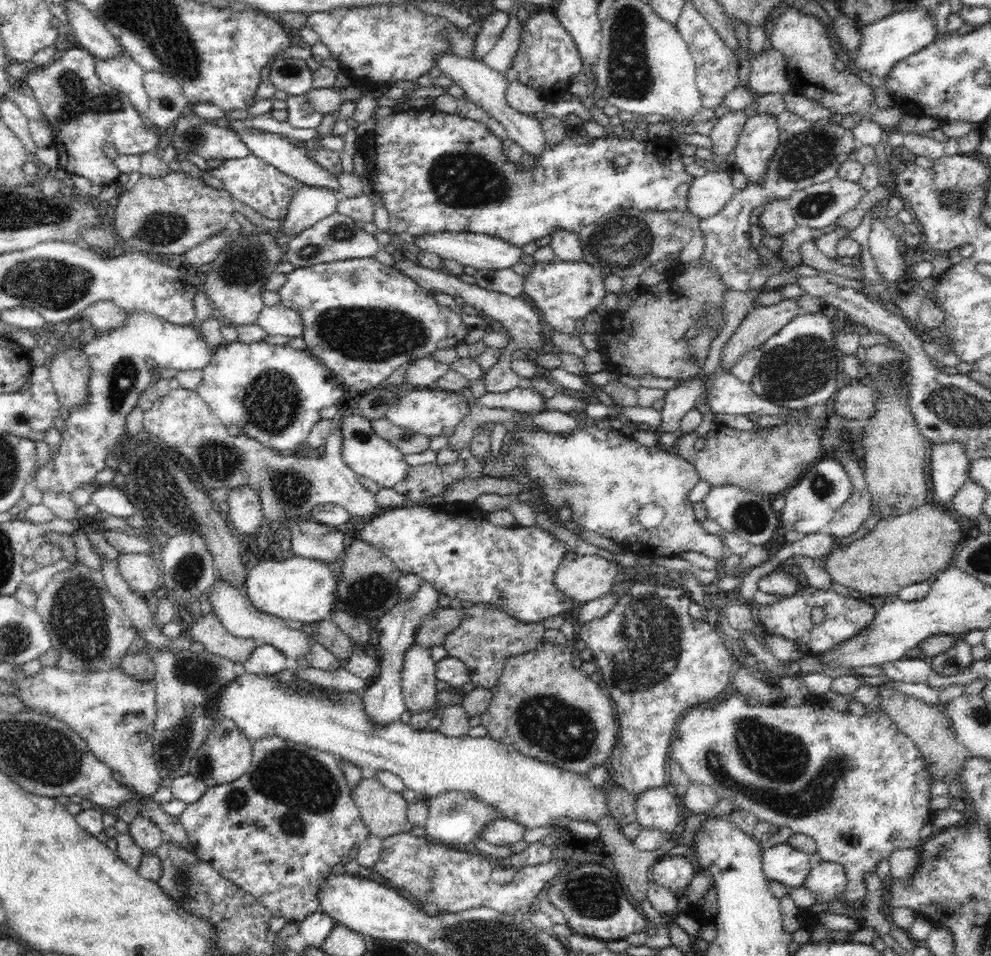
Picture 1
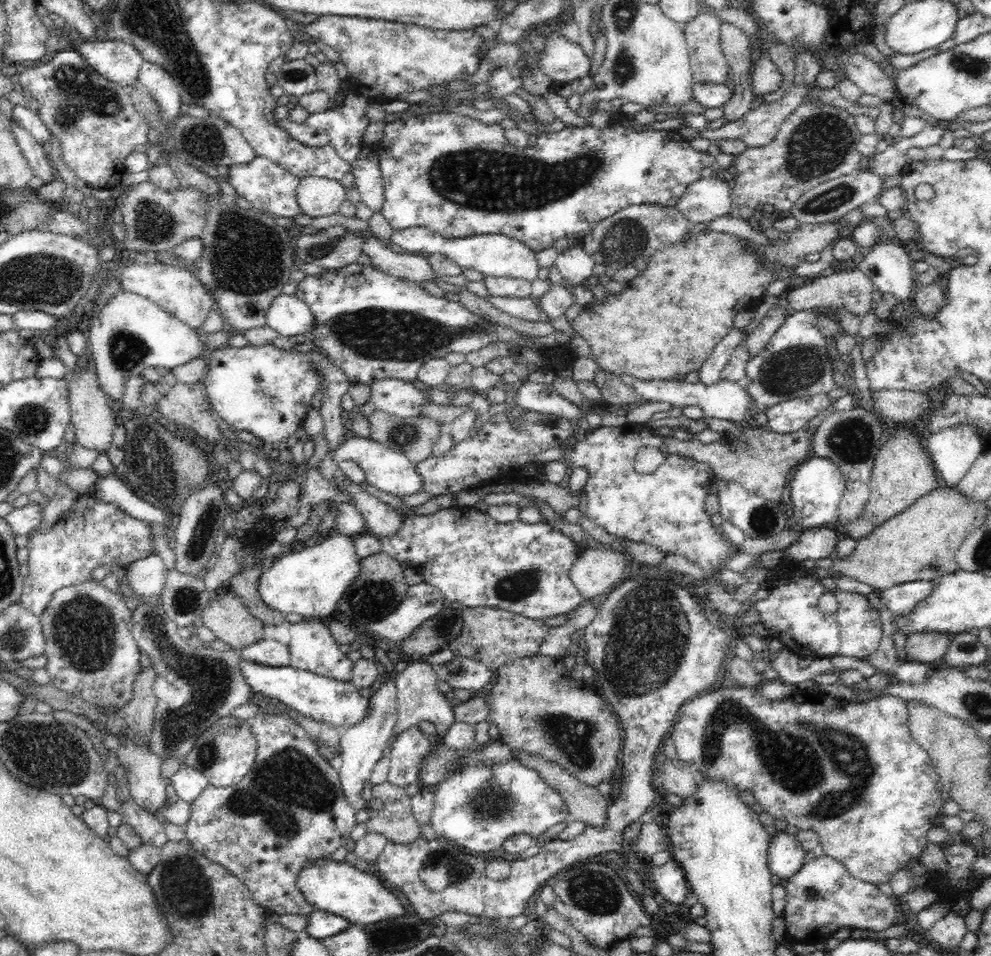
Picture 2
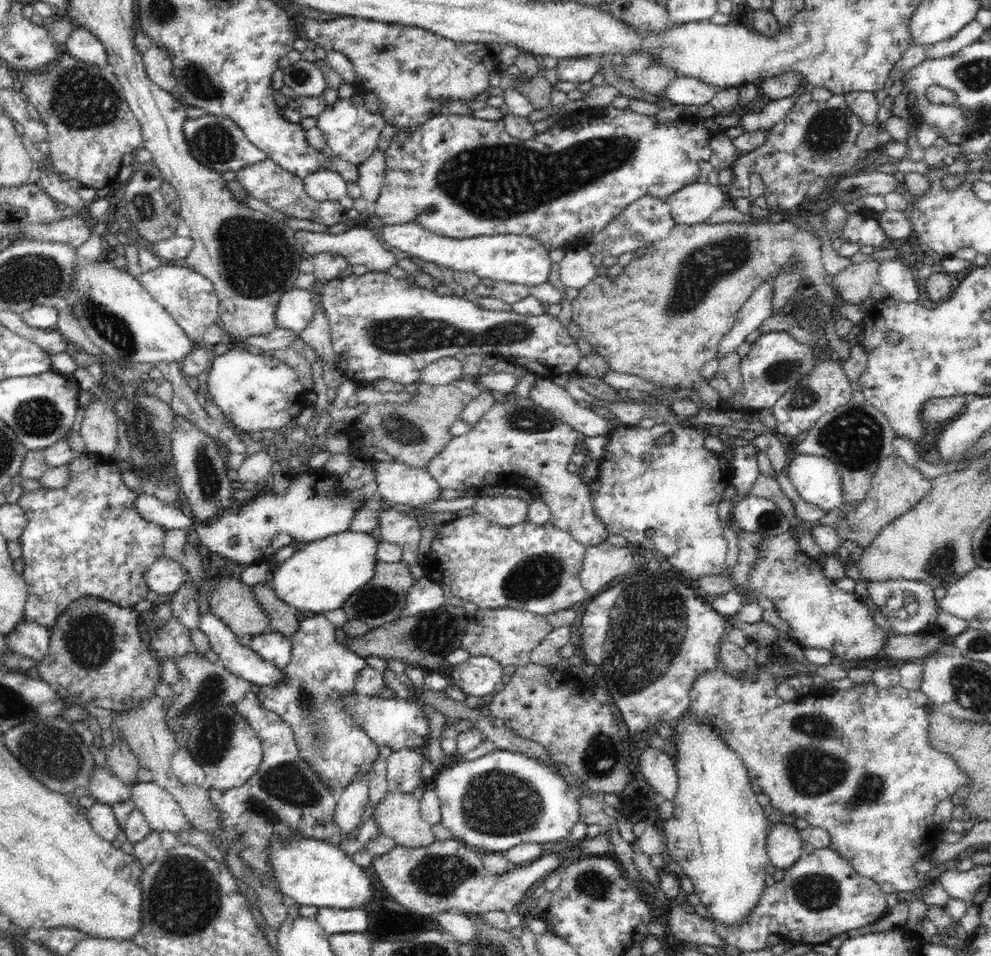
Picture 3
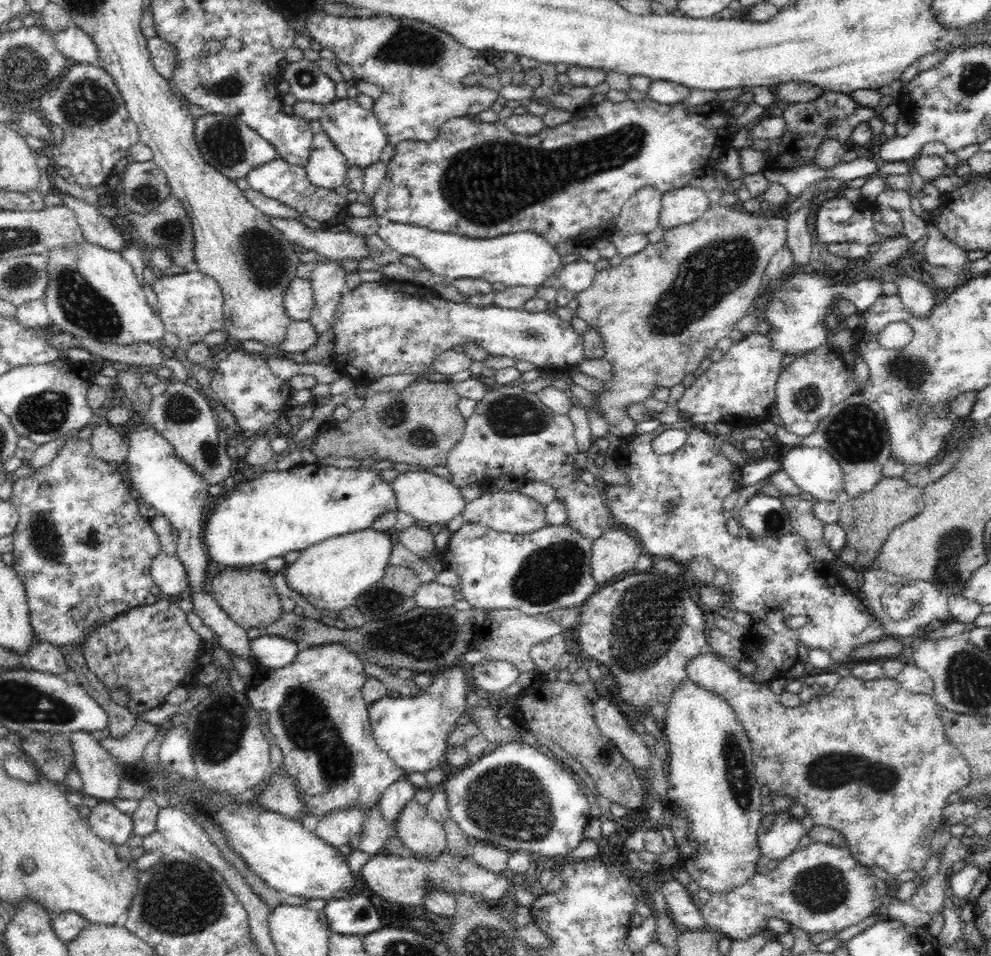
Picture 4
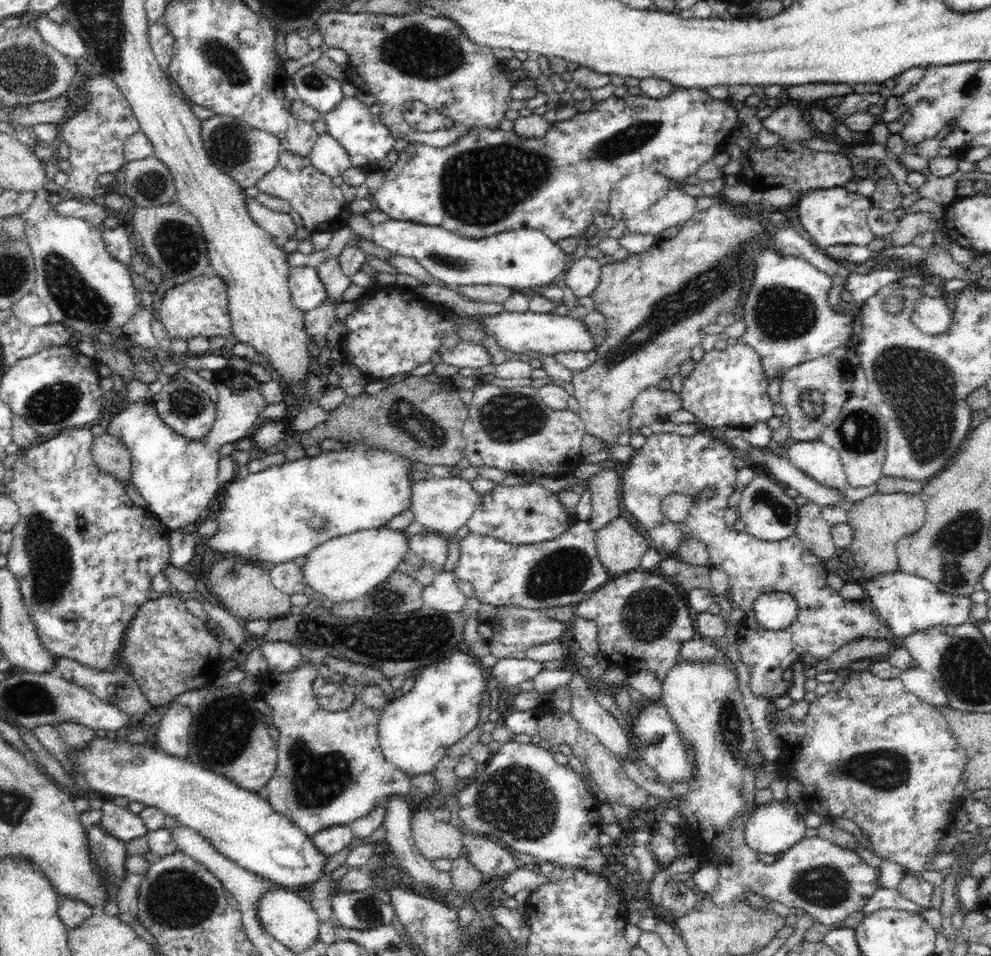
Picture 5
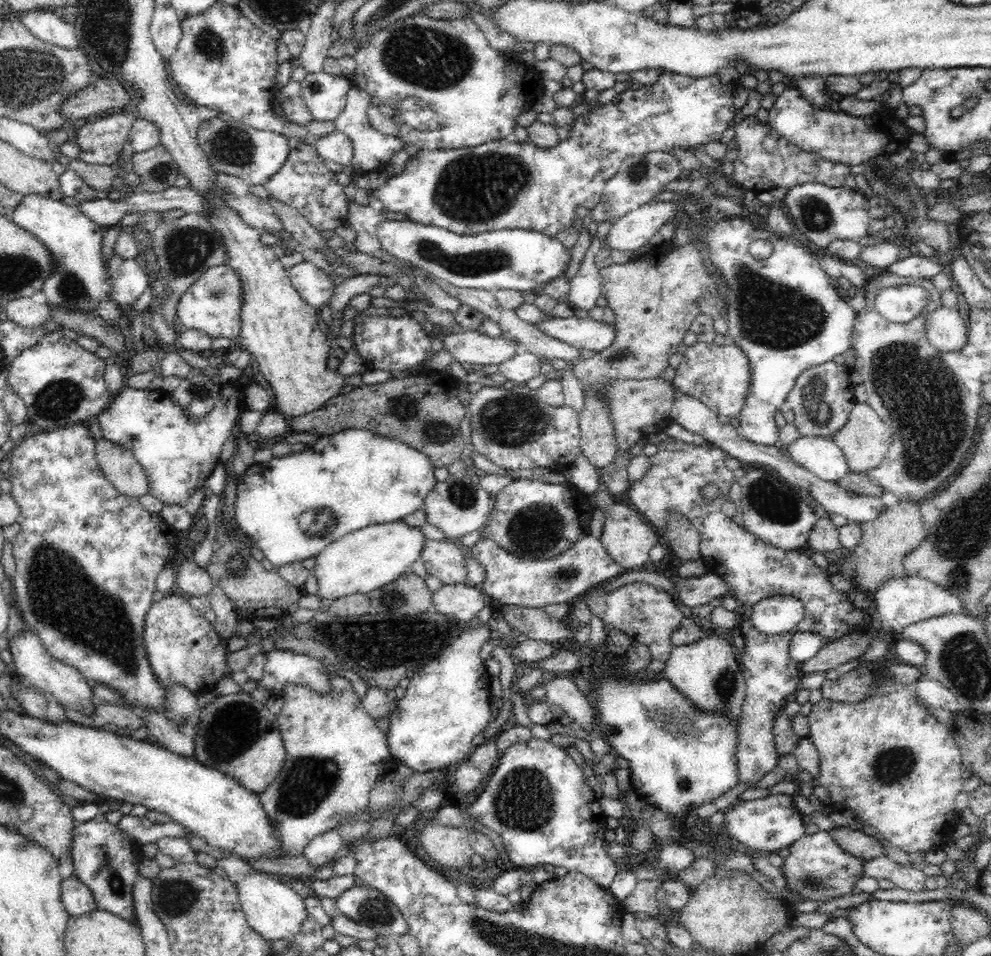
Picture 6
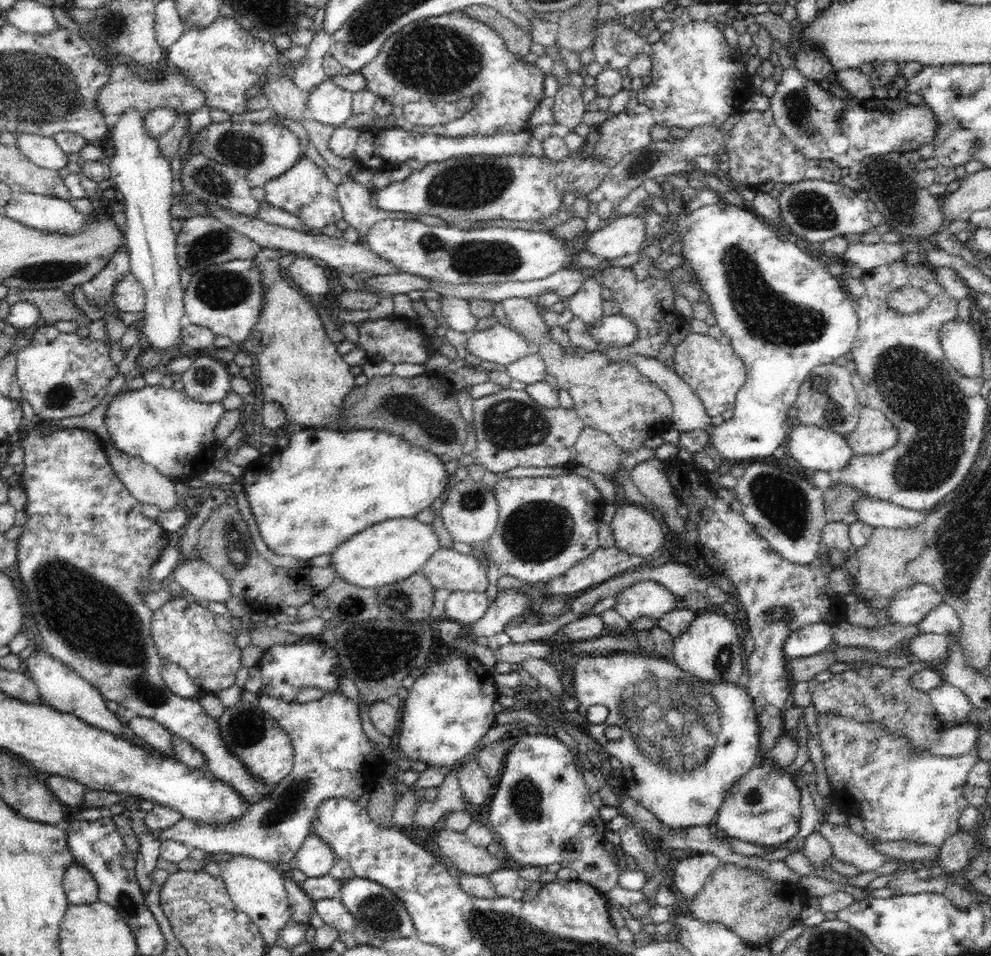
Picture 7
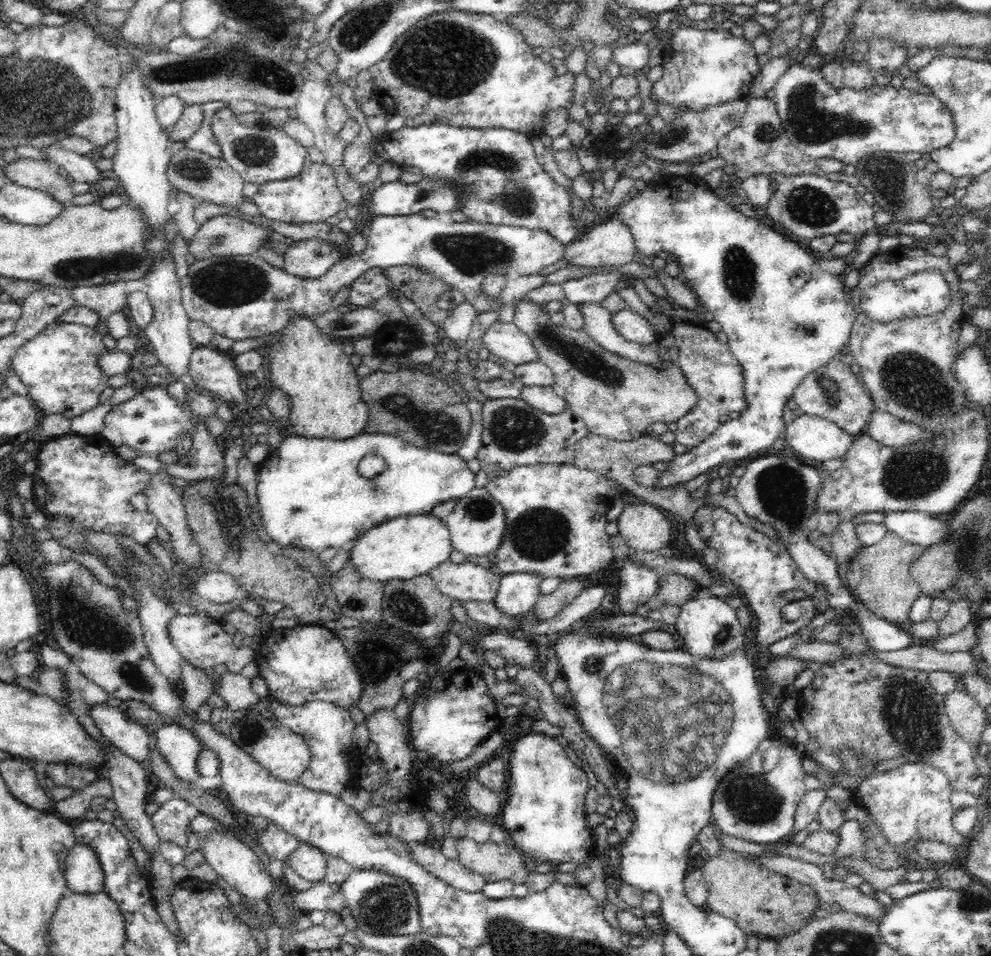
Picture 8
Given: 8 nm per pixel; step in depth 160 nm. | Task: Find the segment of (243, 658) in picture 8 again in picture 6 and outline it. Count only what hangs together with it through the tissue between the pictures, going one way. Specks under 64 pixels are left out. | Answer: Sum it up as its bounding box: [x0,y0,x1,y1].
[143,592,232,694]

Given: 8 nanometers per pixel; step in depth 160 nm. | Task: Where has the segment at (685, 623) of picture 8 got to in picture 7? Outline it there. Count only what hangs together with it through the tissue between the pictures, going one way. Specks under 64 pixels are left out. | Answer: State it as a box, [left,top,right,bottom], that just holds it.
[671,610,743,681]

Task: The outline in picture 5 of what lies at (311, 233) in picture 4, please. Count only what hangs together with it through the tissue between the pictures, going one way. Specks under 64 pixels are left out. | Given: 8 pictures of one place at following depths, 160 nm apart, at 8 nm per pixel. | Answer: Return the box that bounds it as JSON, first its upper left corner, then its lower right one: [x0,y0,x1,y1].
[244,196,301,242]

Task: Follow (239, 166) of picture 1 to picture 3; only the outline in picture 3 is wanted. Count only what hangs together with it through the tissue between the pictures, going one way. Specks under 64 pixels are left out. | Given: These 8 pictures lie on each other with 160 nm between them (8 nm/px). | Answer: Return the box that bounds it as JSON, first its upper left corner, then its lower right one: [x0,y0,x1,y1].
[236,158,346,227]

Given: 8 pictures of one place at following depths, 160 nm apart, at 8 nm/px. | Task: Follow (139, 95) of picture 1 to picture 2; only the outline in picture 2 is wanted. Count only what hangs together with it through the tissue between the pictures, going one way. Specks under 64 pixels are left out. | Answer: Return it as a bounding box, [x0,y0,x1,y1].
[77,40,143,86]

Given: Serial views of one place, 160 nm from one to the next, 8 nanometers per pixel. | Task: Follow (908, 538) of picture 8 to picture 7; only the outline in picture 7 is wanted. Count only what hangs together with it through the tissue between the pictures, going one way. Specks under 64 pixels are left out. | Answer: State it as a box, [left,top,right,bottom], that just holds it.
[851,497,926,529]

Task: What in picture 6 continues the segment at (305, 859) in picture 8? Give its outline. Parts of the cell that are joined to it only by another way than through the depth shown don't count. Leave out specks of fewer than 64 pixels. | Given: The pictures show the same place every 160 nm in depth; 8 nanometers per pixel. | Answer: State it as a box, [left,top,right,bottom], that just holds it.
[302,828,344,868]

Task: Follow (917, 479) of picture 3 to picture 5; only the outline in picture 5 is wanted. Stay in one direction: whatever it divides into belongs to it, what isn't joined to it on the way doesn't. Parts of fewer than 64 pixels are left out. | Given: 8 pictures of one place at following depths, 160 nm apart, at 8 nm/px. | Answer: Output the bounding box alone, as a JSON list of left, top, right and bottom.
[846,494,925,581]

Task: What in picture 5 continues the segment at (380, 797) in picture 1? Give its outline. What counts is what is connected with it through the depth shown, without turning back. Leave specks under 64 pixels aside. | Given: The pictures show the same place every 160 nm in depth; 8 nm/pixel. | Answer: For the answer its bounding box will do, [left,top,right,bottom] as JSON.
[411,809,469,861]

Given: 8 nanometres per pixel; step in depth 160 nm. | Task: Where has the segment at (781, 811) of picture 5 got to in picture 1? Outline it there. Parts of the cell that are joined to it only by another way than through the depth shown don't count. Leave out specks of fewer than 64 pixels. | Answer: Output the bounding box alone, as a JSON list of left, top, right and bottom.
[762,844,812,887]

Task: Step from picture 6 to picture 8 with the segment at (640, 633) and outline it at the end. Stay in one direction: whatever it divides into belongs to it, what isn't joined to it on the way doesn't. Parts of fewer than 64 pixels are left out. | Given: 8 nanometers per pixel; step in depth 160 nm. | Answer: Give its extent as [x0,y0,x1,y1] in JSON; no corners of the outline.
[616,558,660,614]

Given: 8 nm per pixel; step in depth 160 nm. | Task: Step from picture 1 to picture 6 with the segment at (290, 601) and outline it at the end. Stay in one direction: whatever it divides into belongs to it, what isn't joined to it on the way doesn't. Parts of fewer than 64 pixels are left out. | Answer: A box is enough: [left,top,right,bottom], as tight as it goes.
[311,520,426,600]

